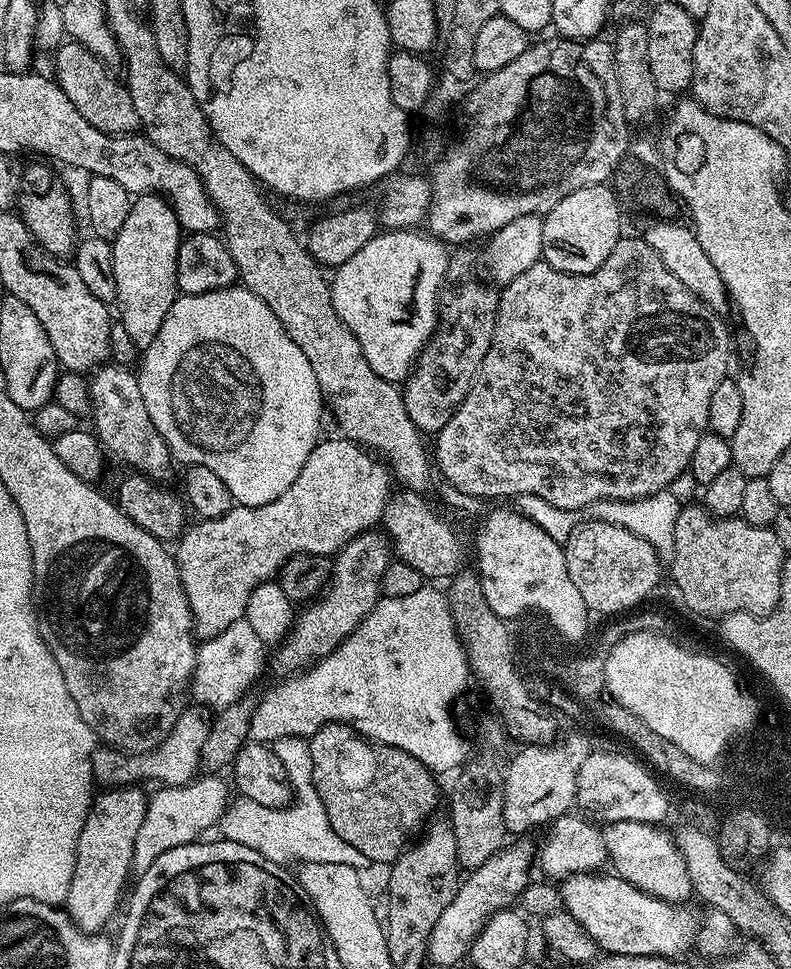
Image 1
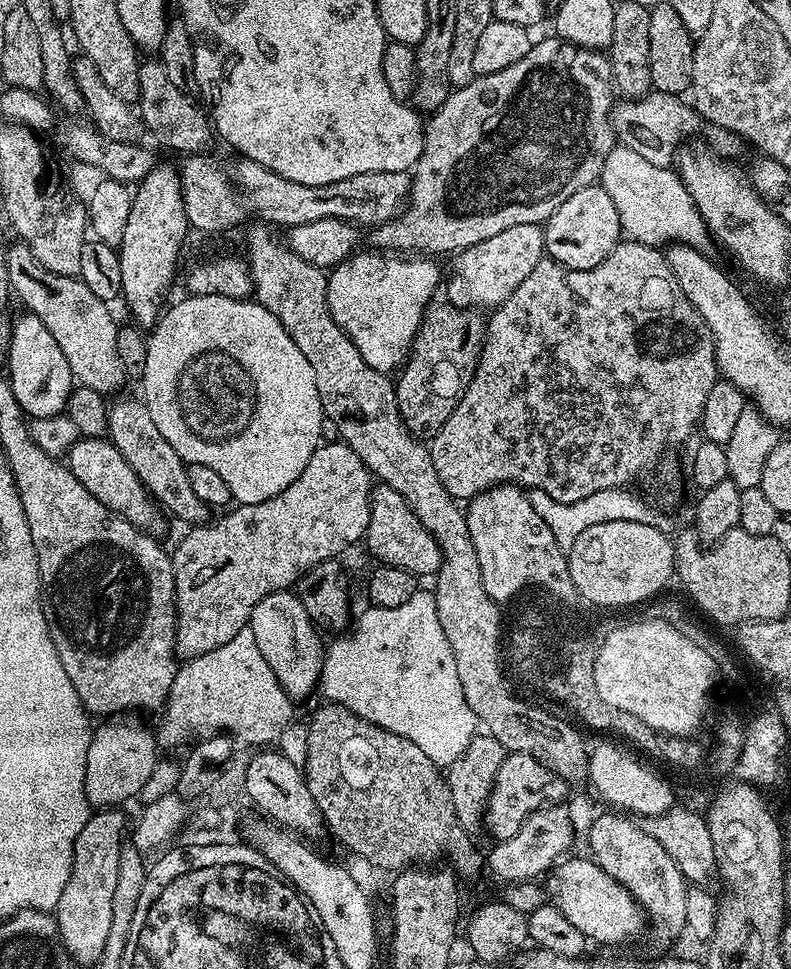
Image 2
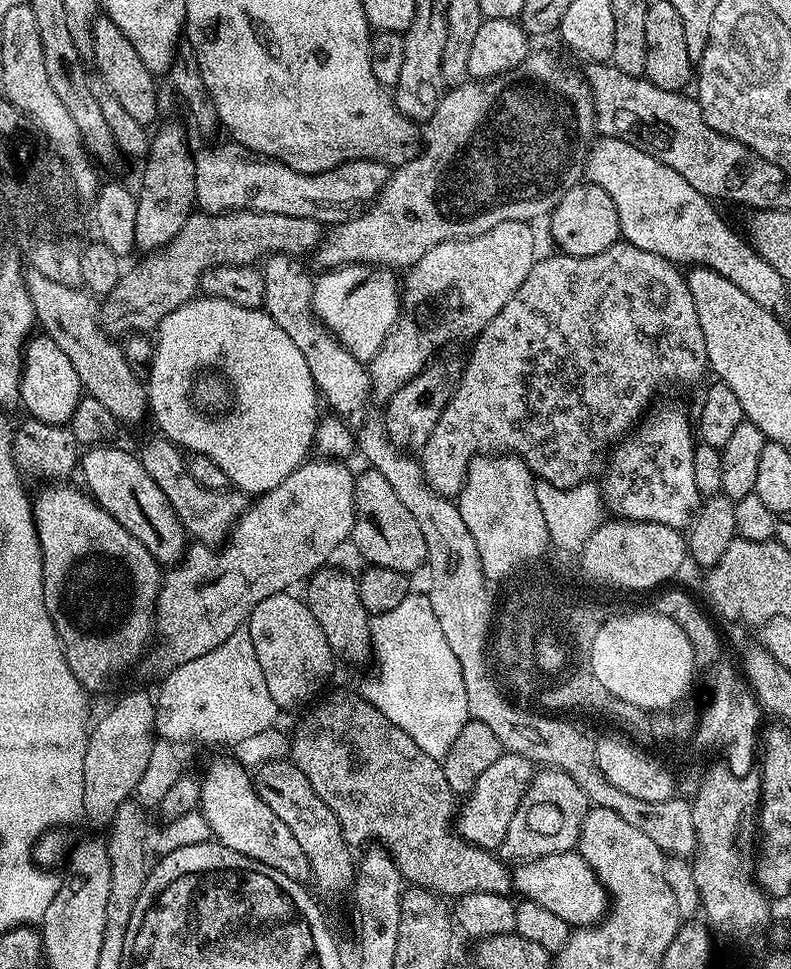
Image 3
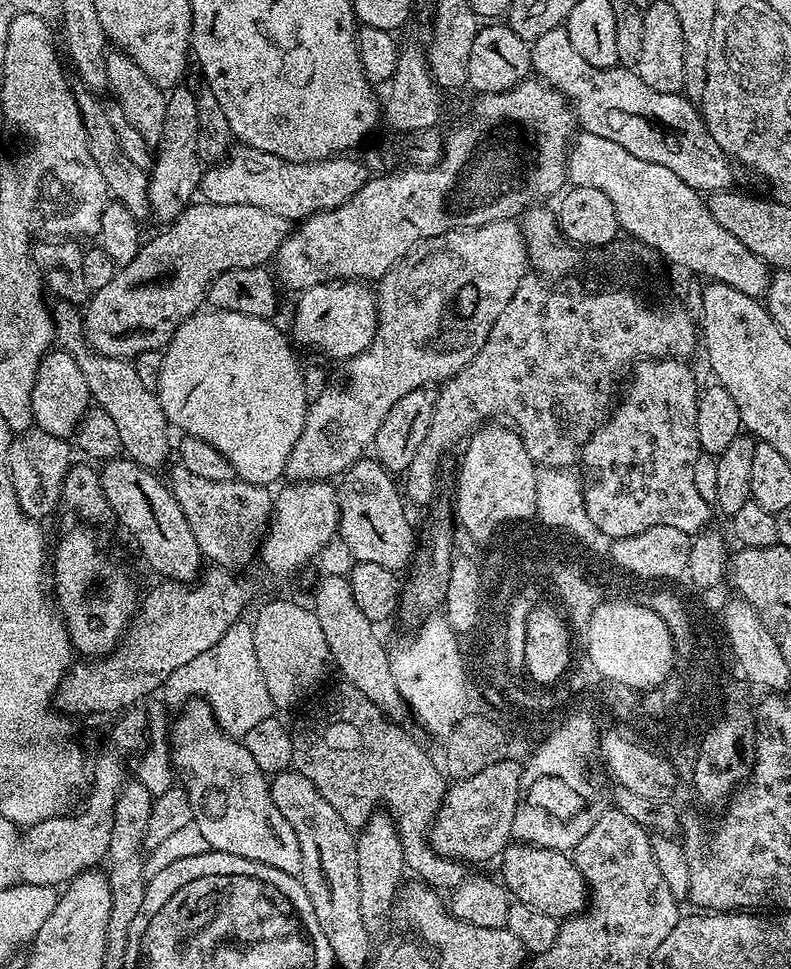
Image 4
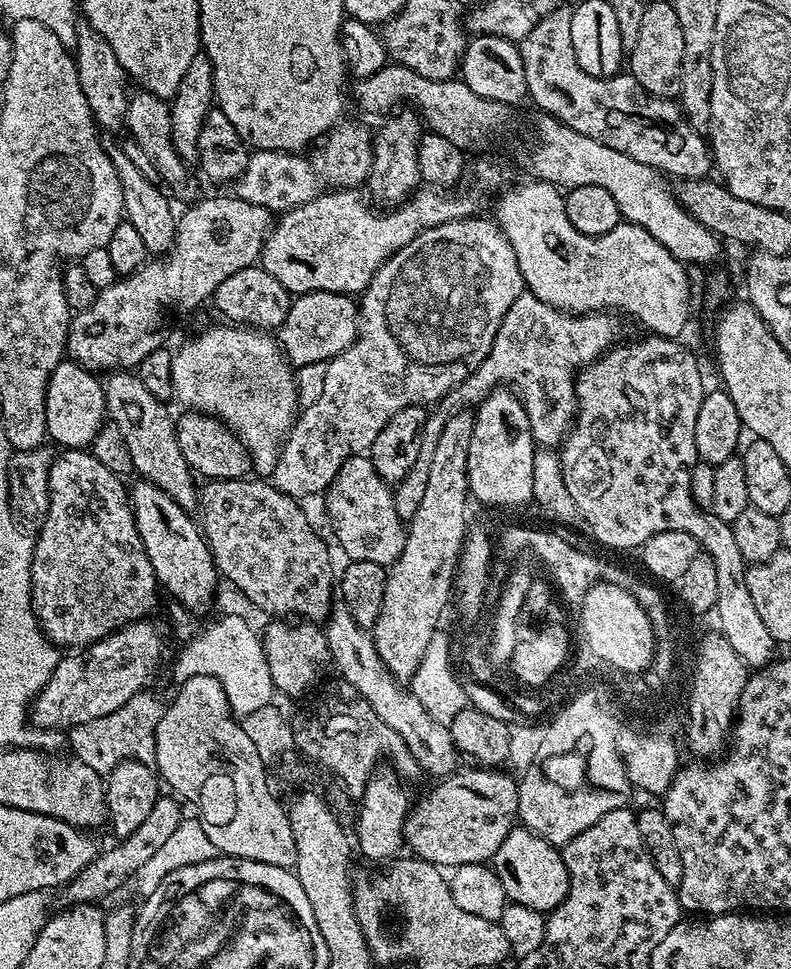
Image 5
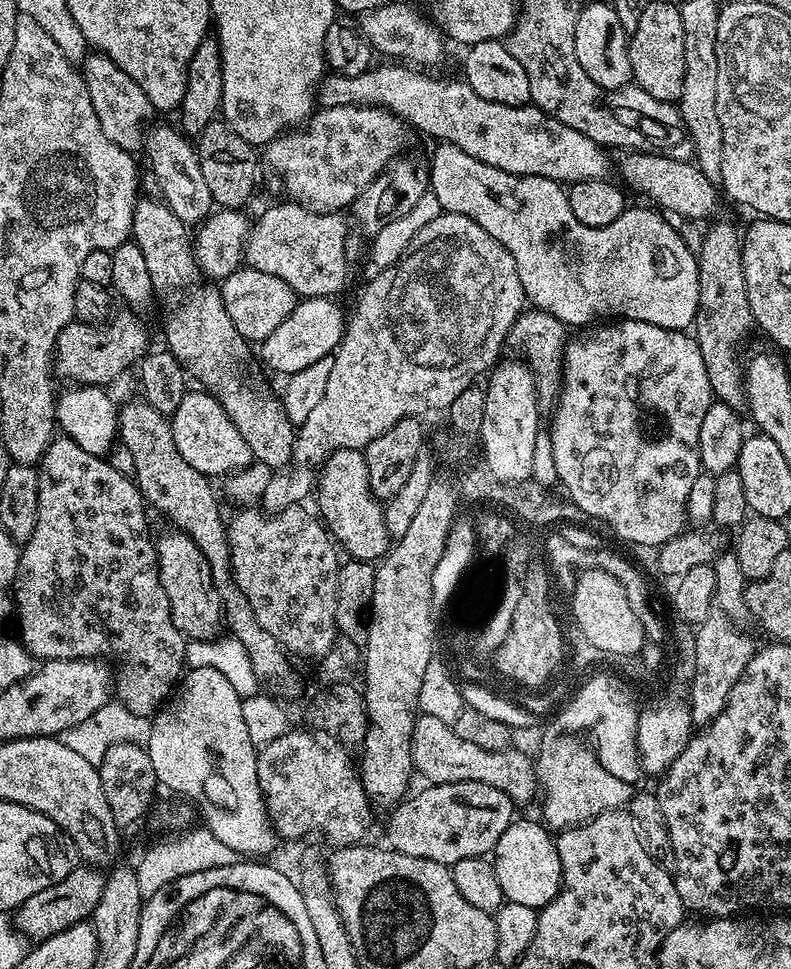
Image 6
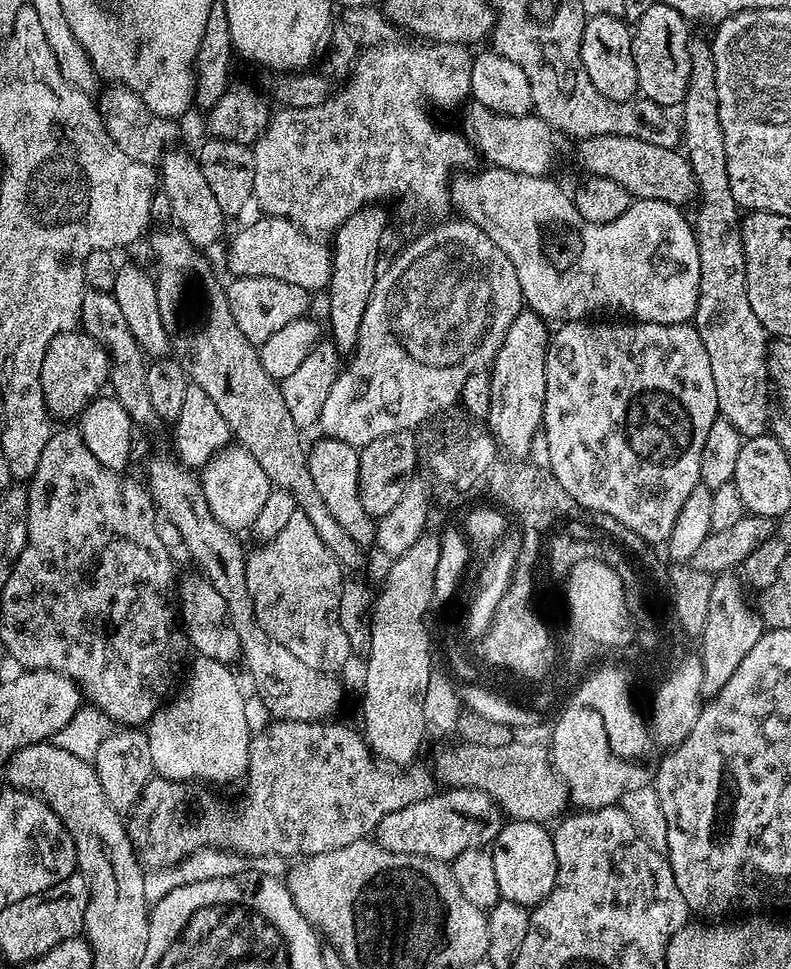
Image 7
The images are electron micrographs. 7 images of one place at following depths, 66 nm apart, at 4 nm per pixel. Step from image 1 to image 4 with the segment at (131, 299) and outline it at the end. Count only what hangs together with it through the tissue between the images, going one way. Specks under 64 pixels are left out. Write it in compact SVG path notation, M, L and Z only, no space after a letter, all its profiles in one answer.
M177 86L167 93L166 123L162 126L162 138L154 148L152 167L148 172L148 193L152 216L171 222L182 209L193 203L200 181L206 171L198 154L198 102L193 89Z

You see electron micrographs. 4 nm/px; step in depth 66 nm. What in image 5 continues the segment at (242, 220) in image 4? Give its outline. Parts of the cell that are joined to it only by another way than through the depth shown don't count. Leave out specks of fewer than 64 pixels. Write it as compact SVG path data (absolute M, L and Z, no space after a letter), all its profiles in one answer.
M235 194L198 200L179 213L176 237L163 258L149 259L138 271L99 289L93 305L71 317L66 345L69 361L96 374L139 369L146 354L165 347L168 304L176 312L183 308L192 312L203 300L211 301L230 274L238 274L238 270L246 270L259 261L273 213L254 206L254 202L240 200Z

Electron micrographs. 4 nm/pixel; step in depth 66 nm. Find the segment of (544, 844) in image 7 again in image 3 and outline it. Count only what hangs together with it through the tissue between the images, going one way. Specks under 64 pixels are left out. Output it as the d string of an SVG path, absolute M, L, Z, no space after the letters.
M579 851L559 852L537 860L525 860L517 863L515 868L511 873L513 889L517 893L520 891L519 895L523 899L538 902L538 906L558 914L558 918L562 918L562 922L573 929L591 928L605 919L610 908L608 891Z

